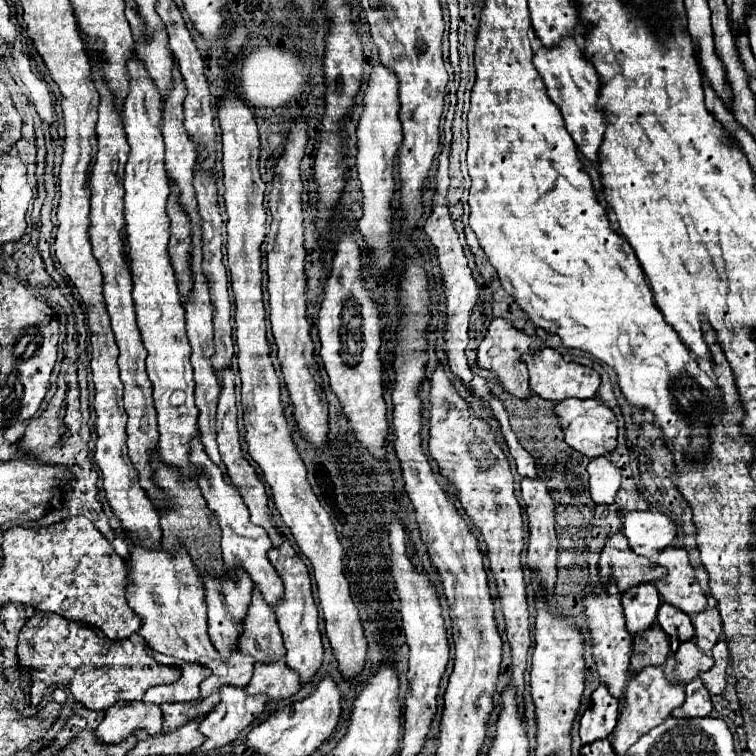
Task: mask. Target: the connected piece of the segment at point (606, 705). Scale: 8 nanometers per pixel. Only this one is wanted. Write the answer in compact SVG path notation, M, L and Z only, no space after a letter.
M599 685L591 695L591 707L581 717L581 741L593 743L607 739L617 725L619 717L619 699L615 699L607 685Z

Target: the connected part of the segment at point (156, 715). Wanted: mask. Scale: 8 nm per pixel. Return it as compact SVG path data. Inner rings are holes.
M119 701L109 711L97 727L97 737L103 743L121 743L129 733L137 729L147 729L149 735L163 731L163 711L157 703L145 701Z

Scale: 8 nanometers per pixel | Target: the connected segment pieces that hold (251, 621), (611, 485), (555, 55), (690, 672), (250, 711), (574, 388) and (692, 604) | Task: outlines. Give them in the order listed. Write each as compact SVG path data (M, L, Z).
M253 587L251 605L239 635L239 647L247 655L253 655L253 659L265 659L265 655L285 655L277 617L263 599L259 587Z
M597 457L597 459L591 459L587 471L589 471L591 499L597 505L613 503L621 485L619 469L609 461L609 457Z
M563 39L561 45L555 49L541 47L533 55L533 65L541 73L549 99L561 109L565 117L565 127L569 135L573 137L577 149L595 165L599 165L599 147L607 129L607 113L597 107L599 105L599 93L601 93L601 81L597 71L593 69L593 63L583 55L583 51L577 47L575 39Z
M687 641L677 649L677 653L669 655L669 659L663 665L663 671L671 683L689 683L701 671L709 671L711 667L713 657L699 651L693 641Z
M223 685L221 701L201 723L201 733L205 733L207 741L199 751L213 751L235 741L239 733L261 715L265 703L267 695L249 695L243 687Z
M545 347L543 351L535 353L535 355L525 355L523 357L525 365L529 367L529 387L533 393L537 393L541 399L549 399L549 401L565 401L569 397L577 397L577 399L591 399L595 397L601 377L593 367L587 365L579 365L573 361L565 361L561 357L559 351Z
M667 547L659 555L659 565L667 569L667 577L655 583L661 599L689 617L707 609L705 593L701 591L689 555L681 547Z

